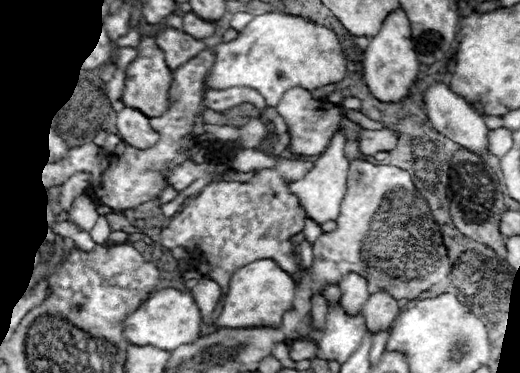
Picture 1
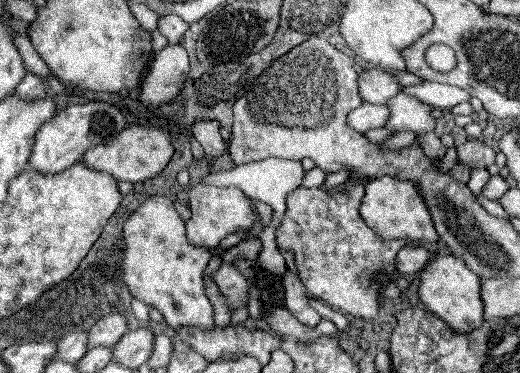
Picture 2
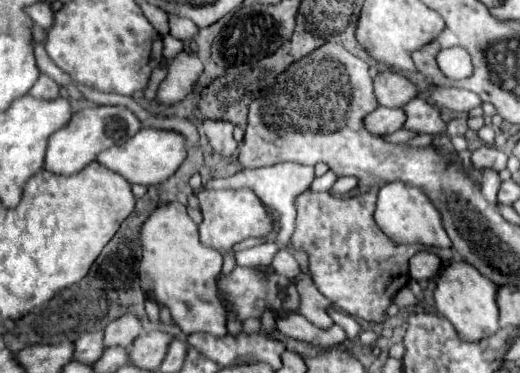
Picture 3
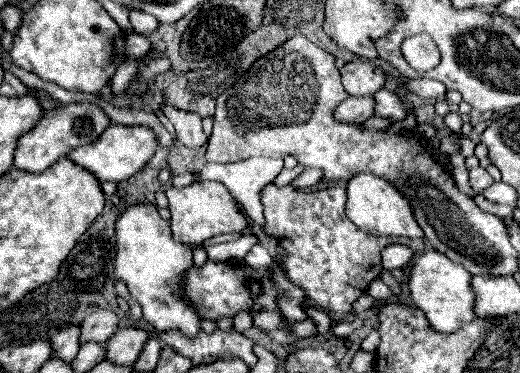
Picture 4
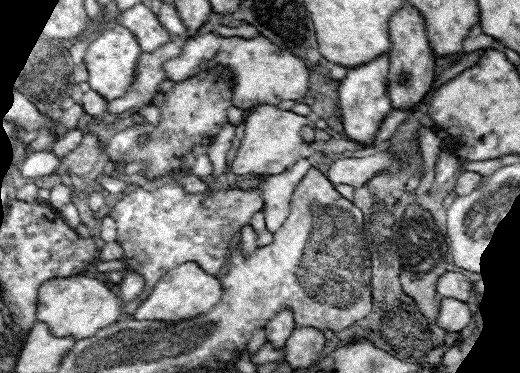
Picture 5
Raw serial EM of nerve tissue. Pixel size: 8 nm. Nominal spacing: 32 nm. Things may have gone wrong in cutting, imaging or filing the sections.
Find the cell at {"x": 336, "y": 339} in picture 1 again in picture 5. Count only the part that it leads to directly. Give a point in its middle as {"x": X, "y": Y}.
{"x": 268, "y": 354}

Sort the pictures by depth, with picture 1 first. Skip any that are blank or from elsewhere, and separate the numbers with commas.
1, 2, 3, 4, 5

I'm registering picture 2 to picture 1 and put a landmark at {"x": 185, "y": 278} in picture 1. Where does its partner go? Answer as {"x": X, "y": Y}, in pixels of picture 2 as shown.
{"x": 402, "y": 283}

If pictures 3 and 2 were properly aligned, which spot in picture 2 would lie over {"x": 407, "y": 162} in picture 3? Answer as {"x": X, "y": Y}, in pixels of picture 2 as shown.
{"x": 394, "y": 157}

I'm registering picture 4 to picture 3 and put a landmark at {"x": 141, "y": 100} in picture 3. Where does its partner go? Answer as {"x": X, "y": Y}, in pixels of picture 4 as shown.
{"x": 107, "y": 99}

